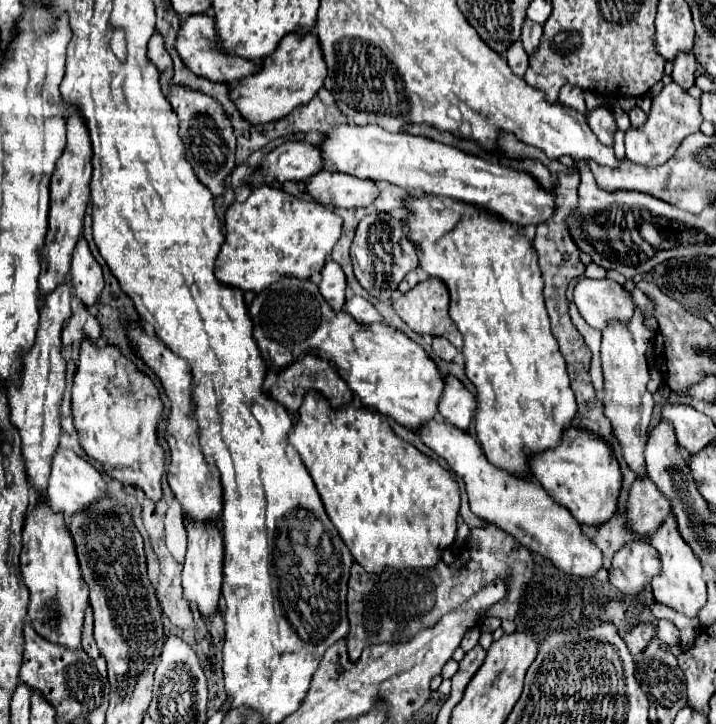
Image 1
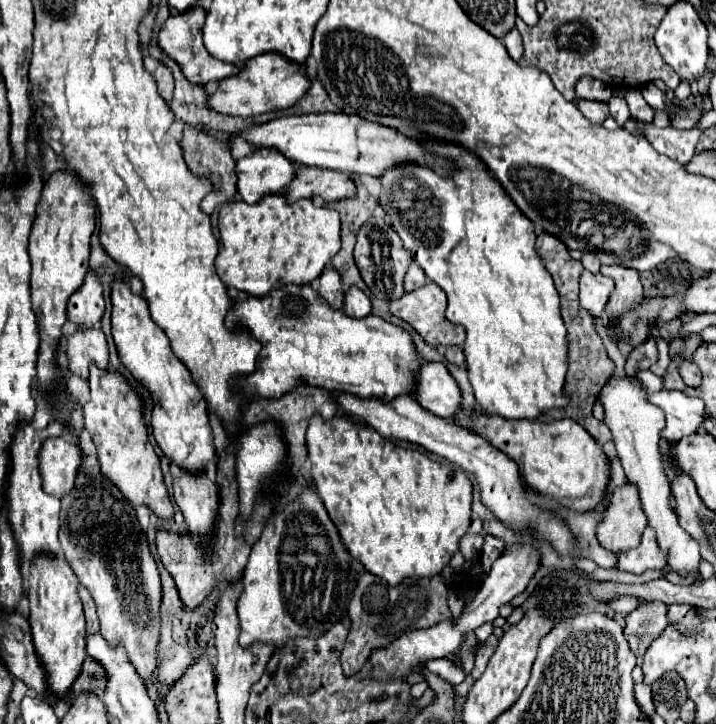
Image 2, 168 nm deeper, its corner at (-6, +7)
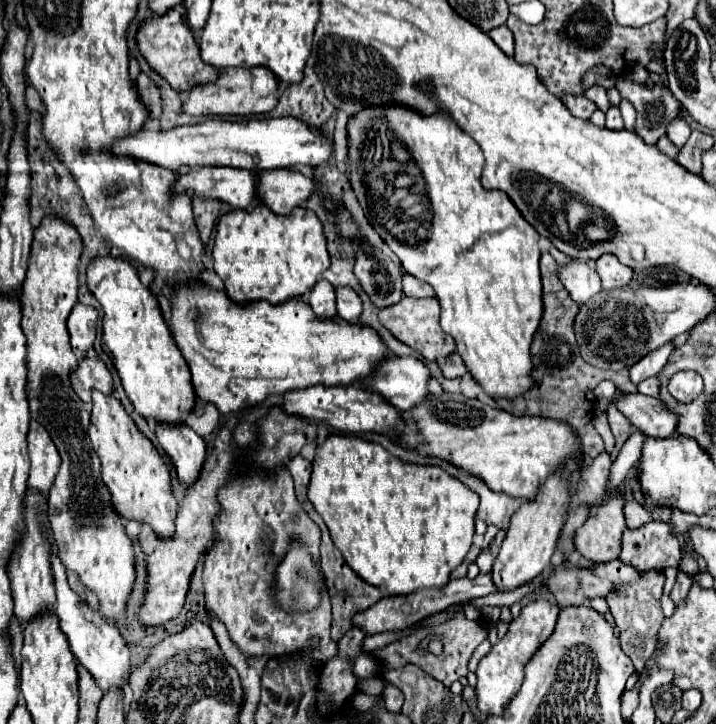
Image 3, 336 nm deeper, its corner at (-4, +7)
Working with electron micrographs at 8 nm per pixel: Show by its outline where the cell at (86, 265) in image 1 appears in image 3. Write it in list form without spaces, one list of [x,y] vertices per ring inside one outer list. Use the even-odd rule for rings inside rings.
[[[76,304],[70,318],[68,318],[68,332],[70,332],[70,344],[78,360],[86,356],[86,352],[92,348],[96,338],[96,322],[98,312],[90,306]]]

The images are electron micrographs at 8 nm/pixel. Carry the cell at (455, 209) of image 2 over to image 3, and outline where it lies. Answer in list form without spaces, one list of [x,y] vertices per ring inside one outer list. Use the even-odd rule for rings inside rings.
[[[364,108],[358,112],[358,116],[352,116],[348,122],[348,164],[350,164],[350,186],[366,214],[368,224],[380,234],[380,238],[390,246],[390,250],[400,258],[404,272],[412,274],[414,278],[428,282],[436,290],[436,298],[442,306],[442,316],[440,316],[440,326],[444,332],[448,332],[454,342],[456,350],[462,356],[468,372],[480,382],[484,392],[488,396],[502,396],[502,398],[516,398],[518,394],[526,392],[532,384],[530,372],[532,372],[532,362],[530,362],[530,342],[534,338],[534,332],[540,328],[540,318],[542,318],[542,284],[540,284],[540,248],[538,248],[538,232],[522,218],[518,208],[512,204],[512,200],[504,192],[492,192],[484,190],[480,184],[480,172],[484,166],[484,156],[480,146],[466,136],[454,124],[454,120],[448,118],[448,112],[438,112],[434,116],[422,116],[420,112],[414,112],[412,108]]]

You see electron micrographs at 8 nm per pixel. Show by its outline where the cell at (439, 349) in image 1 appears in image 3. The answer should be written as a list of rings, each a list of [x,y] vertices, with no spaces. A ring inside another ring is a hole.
[[[452,352],[446,358],[446,362],[442,366],[442,374],[444,374],[444,378],[460,378],[466,374],[466,366],[464,366],[462,358],[458,356],[458,352]]]

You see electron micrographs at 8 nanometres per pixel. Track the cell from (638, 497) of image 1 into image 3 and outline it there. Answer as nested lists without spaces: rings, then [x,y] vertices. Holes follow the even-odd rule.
[[[612,496],[610,500],[606,500],[602,506],[596,508],[596,512],[592,510],[588,520],[584,522],[582,528],[576,530],[574,534],[574,546],[576,550],[590,562],[600,564],[600,562],[608,562],[618,558],[620,552],[620,536],[626,530],[626,520],[624,520],[624,498],[622,496]]]

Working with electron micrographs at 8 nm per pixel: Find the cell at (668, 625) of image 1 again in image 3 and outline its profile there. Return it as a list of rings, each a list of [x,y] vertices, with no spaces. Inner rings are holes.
[[[678,568],[676,584],[674,584],[674,590],[672,590],[672,600],[674,600],[674,604],[682,604],[682,602],[684,602],[686,592],[690,590],[690,586],[692,586],[692,576]]]

